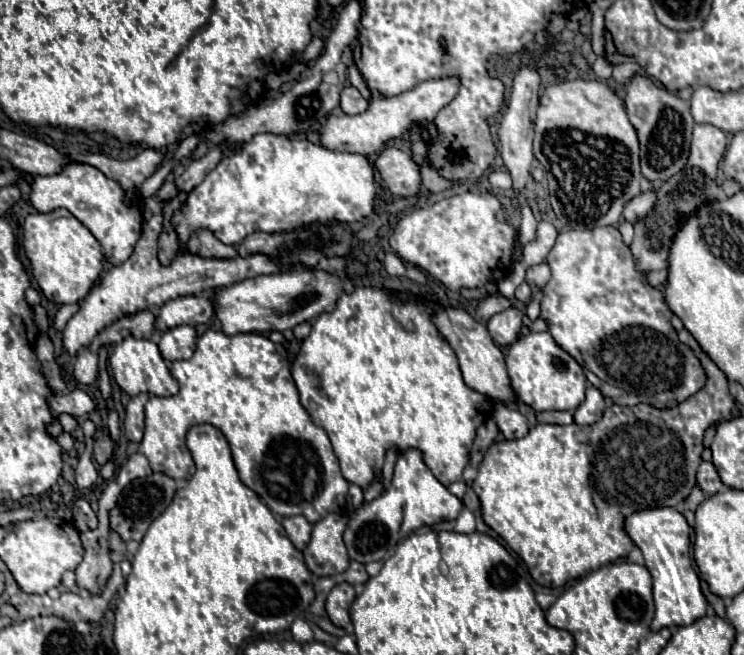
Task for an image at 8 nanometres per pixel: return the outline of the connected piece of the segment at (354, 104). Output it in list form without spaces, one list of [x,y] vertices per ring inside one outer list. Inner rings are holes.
[[[347,86],[341,92],[341,110],[345,114],[361,114],[369,108],[369,102],[359,94],[359,90],[355,86]]]

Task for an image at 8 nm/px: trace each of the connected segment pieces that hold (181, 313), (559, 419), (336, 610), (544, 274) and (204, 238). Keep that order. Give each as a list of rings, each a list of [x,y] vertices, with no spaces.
[[[185,296],[165,302],[159,308],[159,312],[155,312],[155,328],[157,332],[165,332],[167,328],[175,328],[181,324],[197,326],[209,322],[211,318],[213,318],[213,306],[209,296],[205,298]]]
[[[565,410],[565,412],[539,412],[537,420],[545,422],[545,424],[567,426],[567,424],[573,424],[573,412],[571,410]]]
[[[337,584],[329,592],[327,602],[325,602],[325,608],[327,608],[329,620],[335,626],[345,628],[349,624],[349,606],[351,606],[353,598],[355,598],[355,590],[353,590],[351,584]]]
[[[543,262],[543,264],[537,264],[537,266],[531,266],[529,270],[527,270],[527,282],[529,282],[529,286],[537,286],[537,288],[543,288],[547,282],[549,282],[549,276],[551,276],[551,272],[549,272],[549,266],[547,266],[547,262]]]
[[[199,228],[191,234],[189,242],[187,242],[187,250],[205,258],[233,258],[237,256],[233,246],[225,246],[223,242],[219,242],[211,230],[207,228]]]

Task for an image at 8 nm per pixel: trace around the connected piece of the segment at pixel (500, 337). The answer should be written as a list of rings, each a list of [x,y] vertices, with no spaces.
[[[509,308],[489,318],[487,330],[497,346],[509,346],[519,338],[523,326],[523,314],[517,308]]]

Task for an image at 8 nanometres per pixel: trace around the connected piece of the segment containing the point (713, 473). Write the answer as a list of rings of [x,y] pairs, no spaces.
[[[701,462],[699,470],[697,470],[697,486],[705,494],[717,494],[719,490],[723,490],[723,484],[717,476],[717,470],[713,468],[711,462]]]

